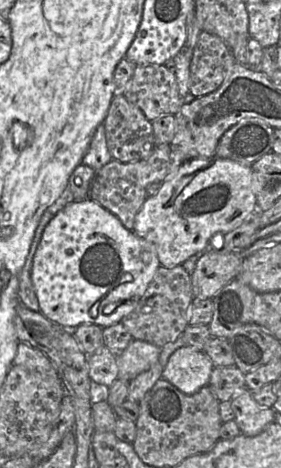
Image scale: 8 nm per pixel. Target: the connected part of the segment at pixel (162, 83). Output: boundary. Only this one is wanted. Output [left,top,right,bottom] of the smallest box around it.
[124,65,183,121]

